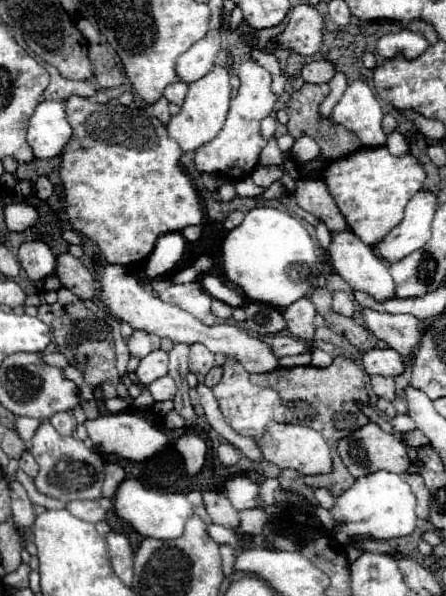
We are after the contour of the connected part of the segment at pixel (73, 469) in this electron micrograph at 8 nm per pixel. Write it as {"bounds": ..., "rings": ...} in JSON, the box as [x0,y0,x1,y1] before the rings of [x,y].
{"bounds":[30,420,104,502],"rings":[[[46,420],[36,430],[32,438],[32,450],[30,454],[40,466],[38,476],[34,478],[34,484],[38,492],[58,498],[62,502],[72,500],[98,500],[102,498],[102,480],[104,480],[104,462],[102,458],[84,446],[82,440],[72,436],[60,436],[52,424]]]}

